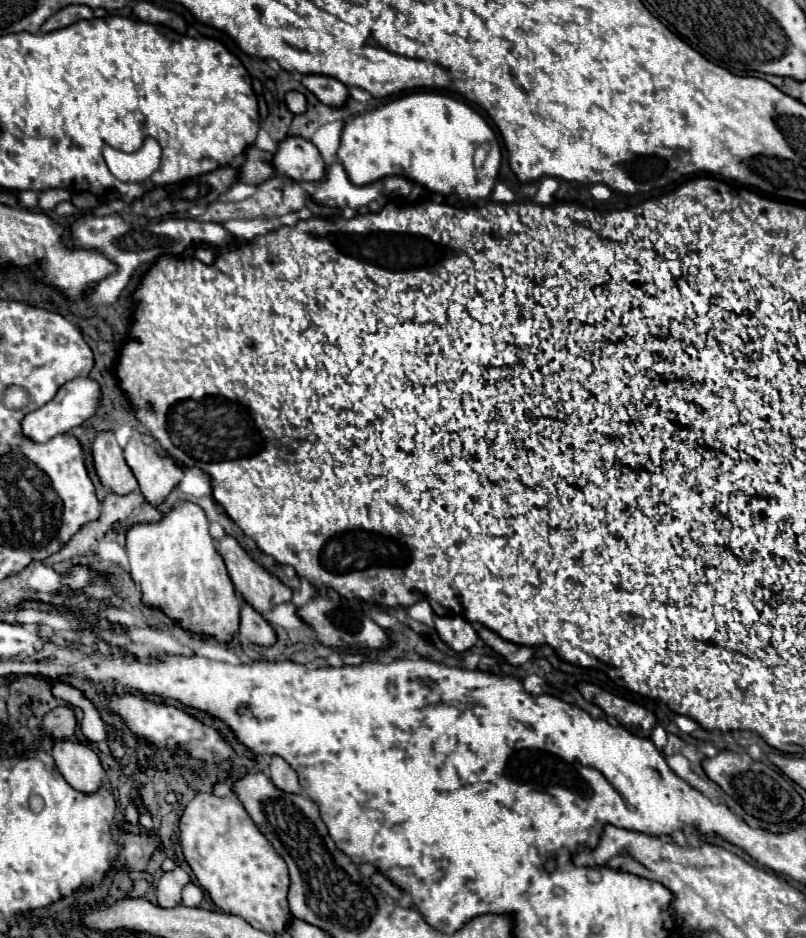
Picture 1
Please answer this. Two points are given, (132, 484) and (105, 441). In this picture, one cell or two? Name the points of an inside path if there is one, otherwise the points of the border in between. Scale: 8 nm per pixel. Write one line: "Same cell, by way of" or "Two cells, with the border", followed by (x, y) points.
Same cell, by way of (109, 463)

